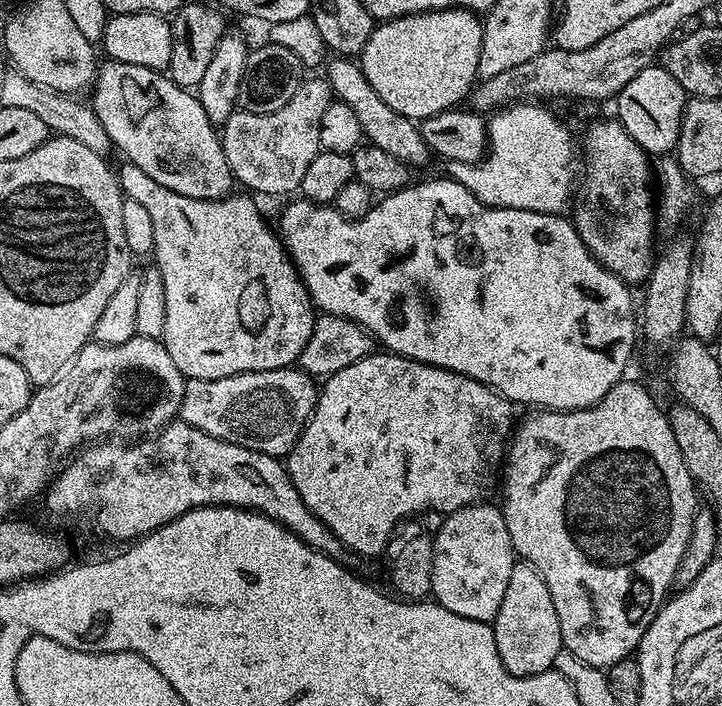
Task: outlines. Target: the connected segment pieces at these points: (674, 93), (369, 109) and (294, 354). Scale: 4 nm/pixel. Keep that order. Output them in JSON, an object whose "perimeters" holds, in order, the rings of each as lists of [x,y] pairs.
{"perimeters":[[[[649,66],[634,74],[634,78],[630,78],[630,82],[626,82],[624,89],[616,95],[614,116],[620,121],[626,134],[630,134],[630,138],[634,138],[634,142],[638,142],[644,152],[660,158],[676,147],[685,103],[686,93],[678,78],[671,76],[665,68]]],[[[347,56],[332,58],[328,64],[326,79],[328,85],[332,87],[333,97],[346,102],[346,106],[354,110],[354,115],[358,118],[358,126],[362,126],[364,140],[367,143],[378,146],[378,150],[386,150],[386,154],[394,154],[398,162],[408,165],[412,170],[422,167],[427,162],[430,149],[422,138],[419,123],[398,114],[398,110],[390,110],[390,106],[386,106],[386,102],[382,102],[382,98],[374,94],[374,86],[366,82],[366,74],[355,59]]],[[[127,162],[121,163],[121,168],[118,168],[118,179],[120,182],[120,191],[127,194],[131,199],[142,202],[142,206],[146,206],[147,212],[150,214],[150,218],[154,221],[154,246],[152,252],[156,260],[154,260],[155,267],[160,269],[162,274],[162,282],[164,283],[164,289],[166,290],[166,330],[162,337],[162,343],[164,349],[170,354],[170,358],[174,358],[174,366],[178,366],[178,370],[188,380],[213,380],[214,378],[226,378],[227,376],[233,376],[234,374],[242,374],[243,372],[261,372],[262,370],[278,370],[279,368],[291,368],[299,361],[302,354],[302,346],[306,346],[306,342],[310,342],[310,334],[314,330],[314,322],[318,315],[317,309],[314,307],[312,299],[308,296],[308,291],[304,285],[303,280],[300,278],[299,272],[292,264],[292,260],[288,256],[288,252],[284,248],[284,244],[280,241],[279,235],[274,231],[270,225],[264,221],[264,216],[260,213],[260,208],[251,200],[253,197],[248,196],[236,196],[237,194],[229,194],[218,200],[199,200],[198,198],[186,198],[182,194],[174,194],[174,190],[166,190],[166,186],[158,186],[158,182],[154,182],[154,178],[150,178],[146,174],[146,170],[138,170],[138,166],[129,164]]]]}

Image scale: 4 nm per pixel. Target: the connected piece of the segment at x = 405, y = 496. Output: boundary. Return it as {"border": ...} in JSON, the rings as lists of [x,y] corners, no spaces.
{"border":[[[387,350],[373,351],[372,355],[338,370],[338,374],[327,377],[323,381],[316,398],[316,408],[309,416],[304,429],[296,440],[296,445],[290,449],[286,457],[286,467],[302,502],[312,513],[330,530],[349,552],[360,556],[377,556],[383,553],[392,537],[396,525],[415,517],[416,512],[424,512],[433,508],[439,514],[457,512],[459,508],[466,508],[470,504],[482,504],[489,499],[492,491],[497,491],[498,481],[502,476],[502,469],[506,464],[506,453],[514,435],[514,420],[512,424],[514,405],[511,400],[495,392],[490,386],[478,382],[474,378],[466,378],[457,372],[451,372],[438,366],[430,366],[426,362],[411,360],[405,356],[396,356]]]}

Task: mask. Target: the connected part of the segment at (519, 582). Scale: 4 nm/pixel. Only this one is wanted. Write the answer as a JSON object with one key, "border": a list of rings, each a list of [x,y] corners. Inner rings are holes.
{"border":[[[518,562],[514,570],[510,570],[510,582],[506,582],[506,598],[502,598],[502,606],[492,629],[502,666],[506,666],[510,674],[533,676],[547,672],[555,665],[562,650],[558,614],[554,611],[554,598],[550,598],[550,590],[546,590],[546,582],[534,565]]]}

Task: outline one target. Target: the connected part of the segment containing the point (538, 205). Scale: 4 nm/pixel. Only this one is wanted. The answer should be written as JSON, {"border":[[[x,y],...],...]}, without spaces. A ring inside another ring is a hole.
{"border":[[[540,102],[507,105],[493,111],[486,125],[488,151],[484,159],[477,164],[449,160],[447,175],[491,208],[563,213],[578,180],[578,144],[572,141],[571,130]]]}

